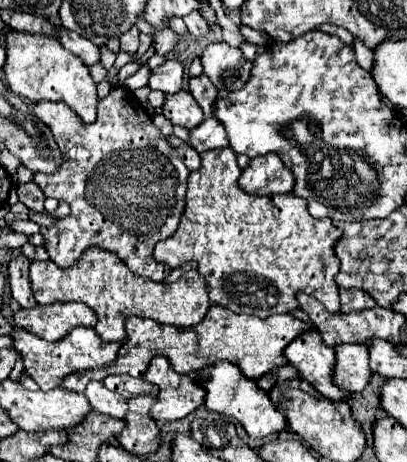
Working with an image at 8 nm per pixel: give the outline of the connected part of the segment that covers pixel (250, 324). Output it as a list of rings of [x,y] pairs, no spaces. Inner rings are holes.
[[[219,305],[209,307],[207,317],[193,327],[181,329],[173,325],[159,325],[153,319],[143,317],[131,317],[127,319],[127,343],[119,349],[119,357],[111,369],[99,369],[99,371],[83,371],[69,375],[61,387],[65,391],[85,393],[85,387],[91,379],[103,379],[109,373],[127,373],[131,377],[141,377],[147,367],[151,365],[151,359],[155,355],[165,355],[177,373],[197,373],[203,367],[209,367],[217,361],[229,361],[237,365],[249,379],[257,381],[267,371],[275,371],[275,367],[287,365],[287,359],[283,355],[287,343],[297,339],[301,333],[307,333],[313,329],[311,323],[303,323],[295,319],[293,315],[271,315],[267,319],[251,317],[251,315],[237,315],[233,311],[227,311]]]

